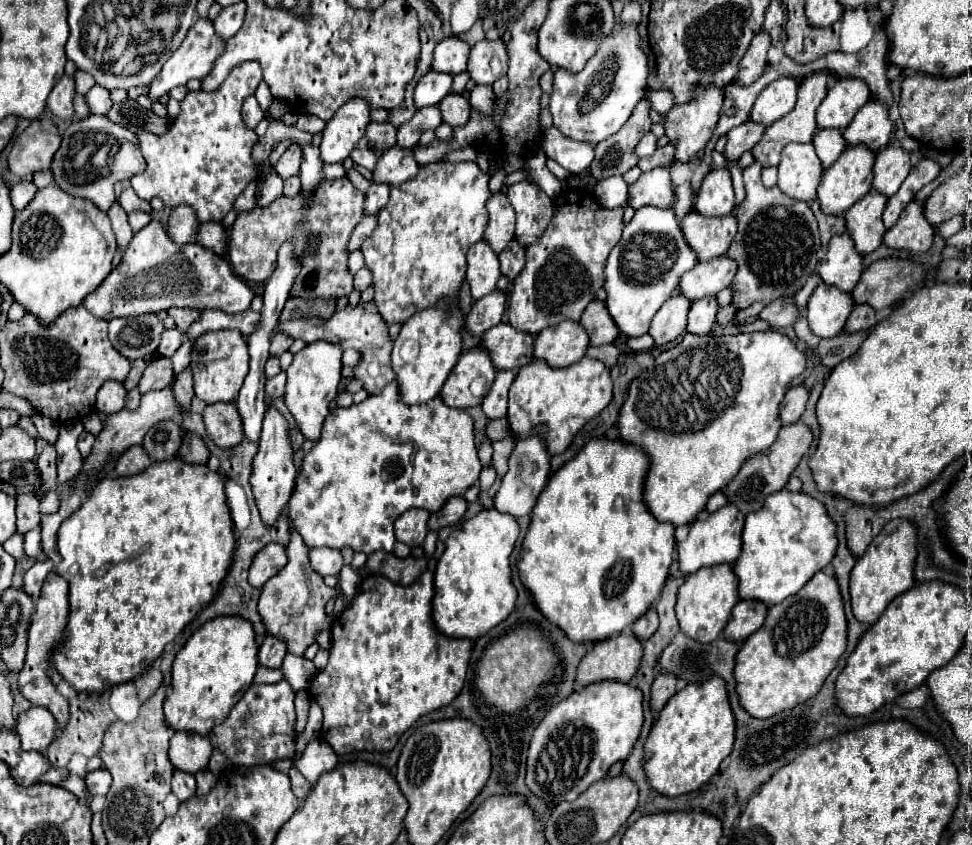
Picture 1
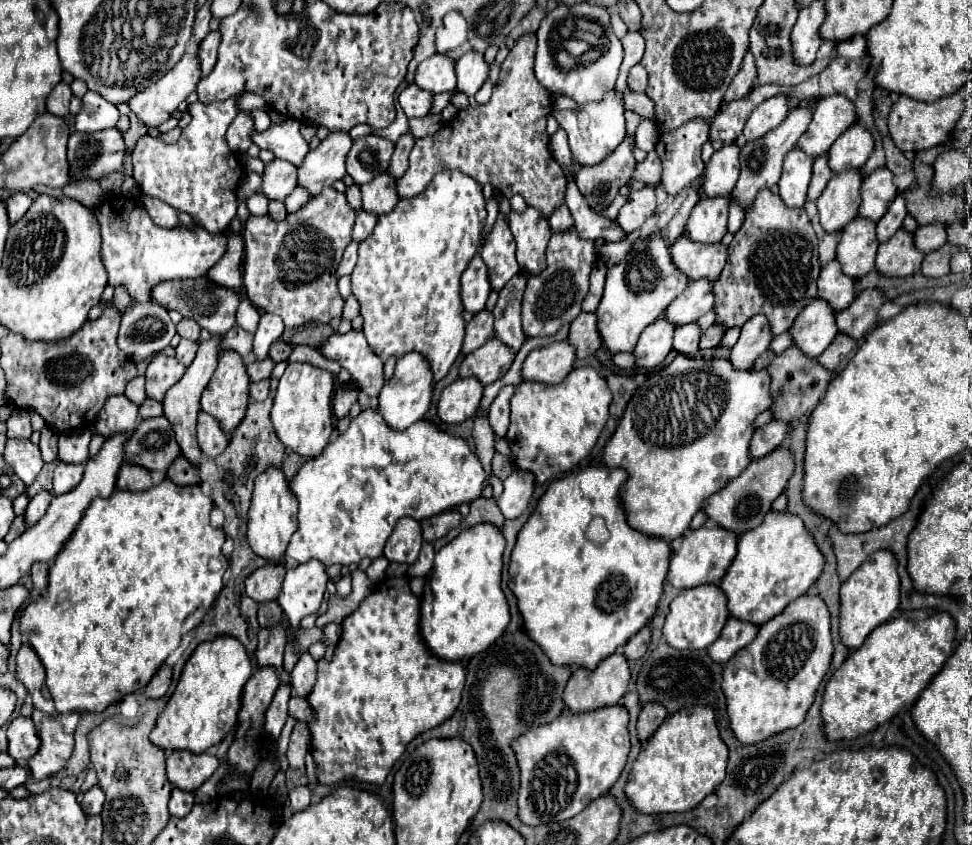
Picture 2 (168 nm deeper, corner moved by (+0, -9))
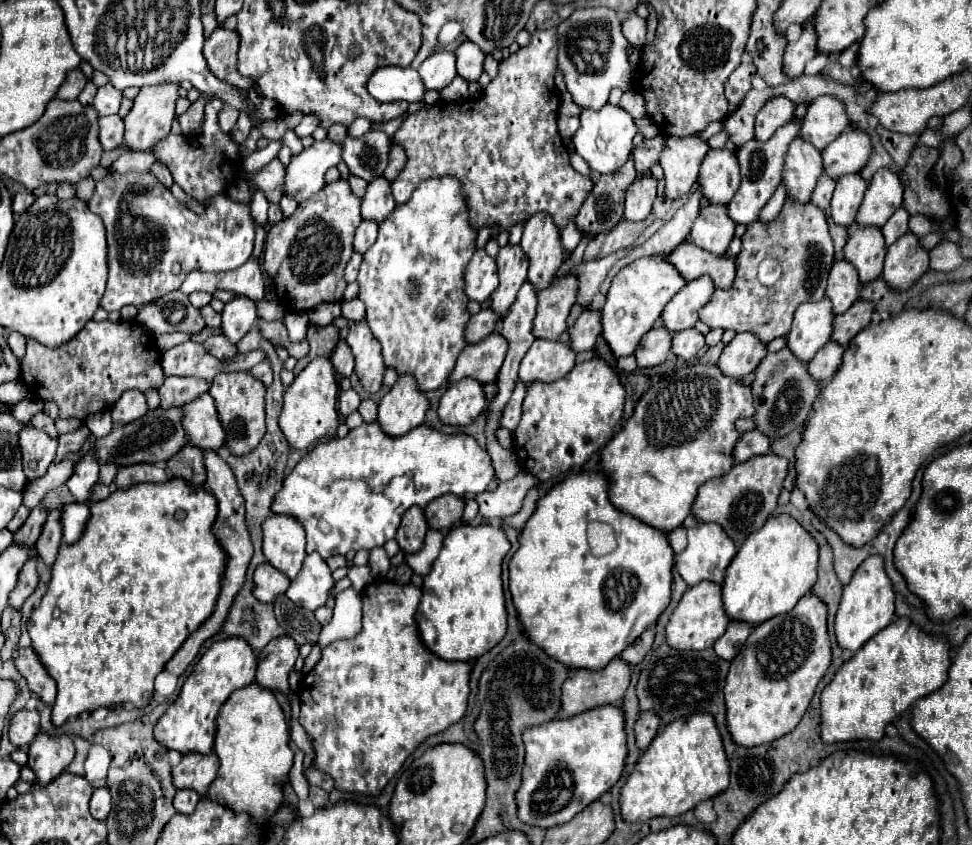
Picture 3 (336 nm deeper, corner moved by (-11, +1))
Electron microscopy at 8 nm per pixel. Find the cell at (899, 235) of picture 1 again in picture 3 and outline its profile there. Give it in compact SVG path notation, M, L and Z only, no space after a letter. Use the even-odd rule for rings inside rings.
M912 232L904 234L904 238L898 238L892 246L888 246L882 278L894 290L910 288L926 270L928 250L920 246Z

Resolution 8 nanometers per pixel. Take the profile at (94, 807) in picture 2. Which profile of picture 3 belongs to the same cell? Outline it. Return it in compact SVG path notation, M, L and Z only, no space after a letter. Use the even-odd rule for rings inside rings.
M96 788L90 800L90 814L96 820L106 820L108 812L110 812L110 792L108 788Z

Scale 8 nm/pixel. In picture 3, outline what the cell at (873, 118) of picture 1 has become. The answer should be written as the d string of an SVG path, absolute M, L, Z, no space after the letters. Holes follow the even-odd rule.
M848 128L842 132L824 152L824 172L832 178L842 174L860 172L872 154L870 134L860 134L858 130Z

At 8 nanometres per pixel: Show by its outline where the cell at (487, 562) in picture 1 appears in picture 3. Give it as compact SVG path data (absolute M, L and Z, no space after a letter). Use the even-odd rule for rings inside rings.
M462 524L444 538L444 548L432 570L424 576L422 602L416 622L424 646L442 660L466 660L482 656L506 634L508 612L502 588L502 560L510 550L506 532L496 526Z

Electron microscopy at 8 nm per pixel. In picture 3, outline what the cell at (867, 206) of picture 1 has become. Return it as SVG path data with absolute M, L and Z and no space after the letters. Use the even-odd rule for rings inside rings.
M858 226L848 236L844 246L844 258L852 262L860 274L860 282L872 282L882 274L882 262L886 256L886 244L880 228Z

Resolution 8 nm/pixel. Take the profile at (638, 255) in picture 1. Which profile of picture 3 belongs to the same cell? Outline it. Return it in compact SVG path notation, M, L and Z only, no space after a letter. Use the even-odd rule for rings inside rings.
M656 254L652 258L638 258L638 262L632 262L632 266L624 266L624 270L616 274L608 290L608 302L602 308L602 326L604 326L602 336L610 344L616 358L634 354L642 336L660 318L664 306L684 286L686 286L686 280L668 262L668 254Z

